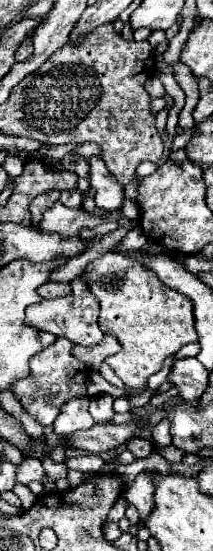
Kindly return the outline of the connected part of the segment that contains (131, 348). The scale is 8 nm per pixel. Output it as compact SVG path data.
M107 252L95 258L85 268L85 282L91 294L99 300L99 326L105 334L111 334L123 346L119 354L105 360L109 368L123 380L127 388L143 388L151 374L159 372L163 360L173 356L181 346L197 342L193 302L159 282L159 278L143 268L139 262Z

